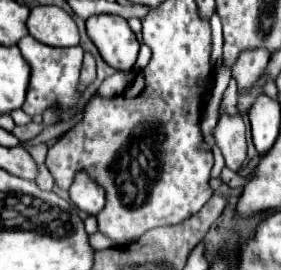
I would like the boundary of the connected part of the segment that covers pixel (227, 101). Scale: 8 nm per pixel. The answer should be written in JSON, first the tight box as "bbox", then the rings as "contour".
{"bbox":[220,77,238,115],"contour":[[[232,77],[228,89],[224,91],[224,97],[222,97],[222,103],[220,103],[220,113],[226,111],[230,115],[236,115],[236,91],[238,91],[238,85],[236,85],[236,79]]]}

